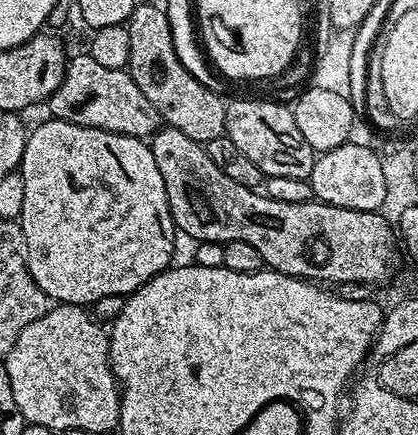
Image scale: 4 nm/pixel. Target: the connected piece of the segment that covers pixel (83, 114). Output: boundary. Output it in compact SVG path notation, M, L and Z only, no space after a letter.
M82 53L69 60L66 72L58 88L48 100L49 114L76 125L104 129L128 137L146 139L159 130L160 120L152 101L140 93L136 81L132 81L129 70L107 69L92 61L88 53Z

